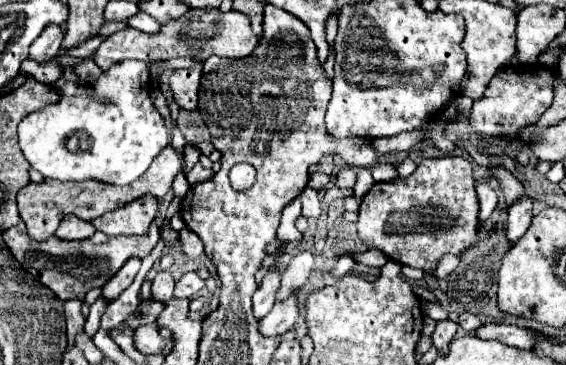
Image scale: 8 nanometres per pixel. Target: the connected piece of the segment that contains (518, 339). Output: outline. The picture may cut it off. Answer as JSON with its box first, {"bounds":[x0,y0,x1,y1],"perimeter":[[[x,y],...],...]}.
{"bounds":[476,323,542,349],"perimeter":[[[490,323],[490,325],[484,325],[484,327],[476,329],[476,335],[480,339],[498,339],[500,343],[510,345],[510,347],[532,349],[536,335],[542,335],[542,333],[538,333],[534,329],[524,329],[524,327],[518,327],[518,325],[496,325],[496,323]]]}

